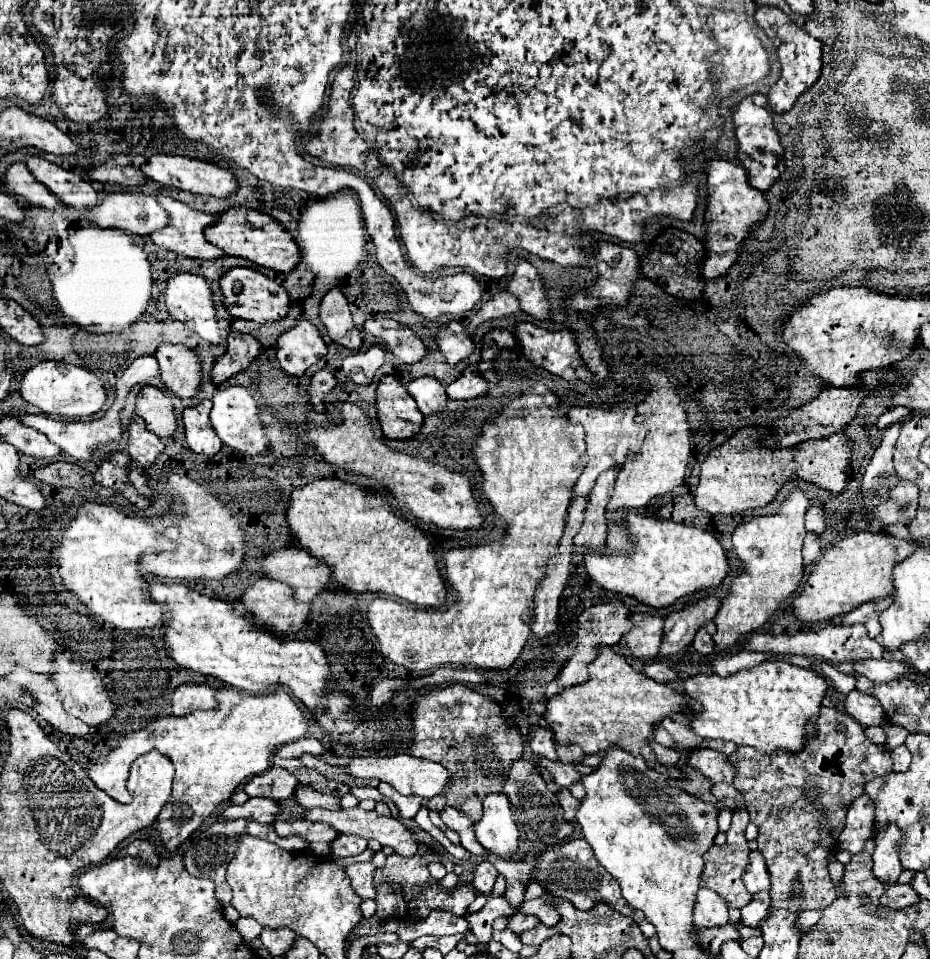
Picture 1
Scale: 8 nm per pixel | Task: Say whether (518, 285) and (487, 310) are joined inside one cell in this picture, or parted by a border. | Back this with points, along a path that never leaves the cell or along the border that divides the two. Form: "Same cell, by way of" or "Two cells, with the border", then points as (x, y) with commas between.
Two cells, with the border (503, 290), (506, 290), (508, 293), (511, 293), (511, 296), (514, 296), (516, 299), (518, 299), (519, 304), (521, 305), (521, 311)

